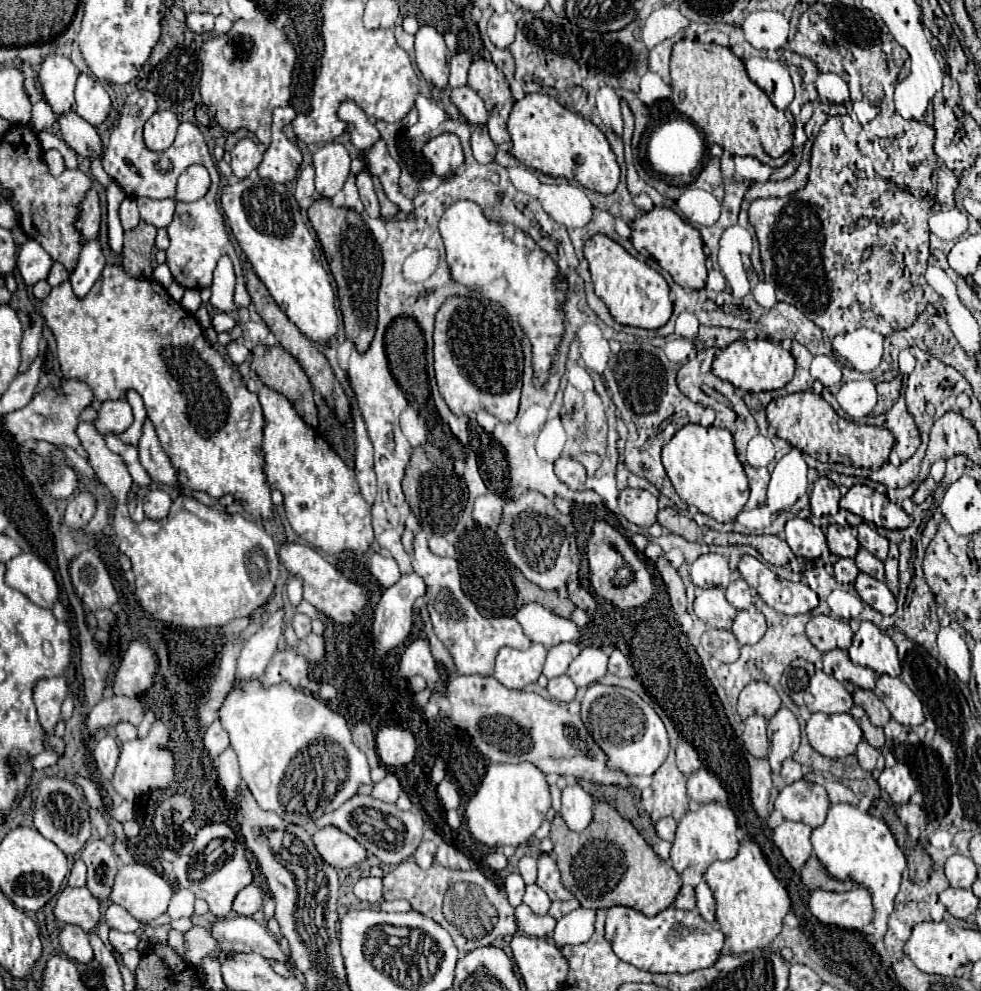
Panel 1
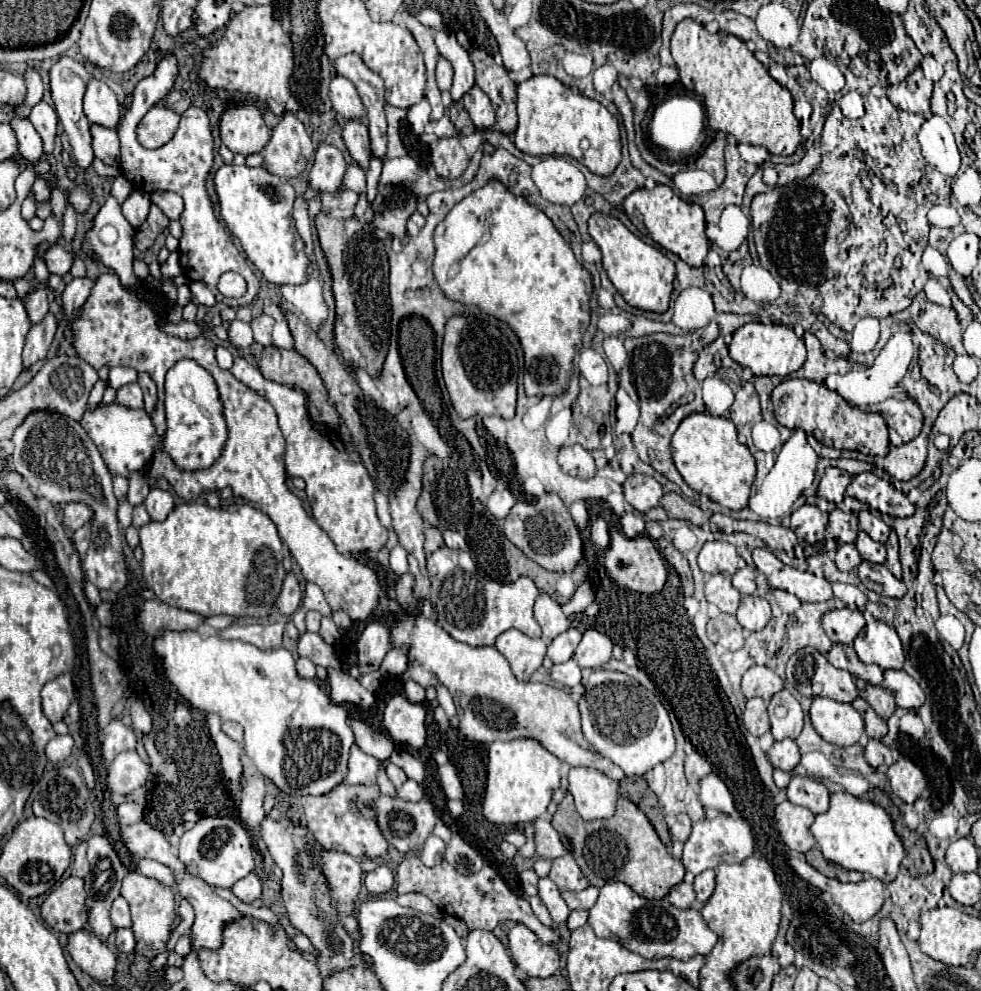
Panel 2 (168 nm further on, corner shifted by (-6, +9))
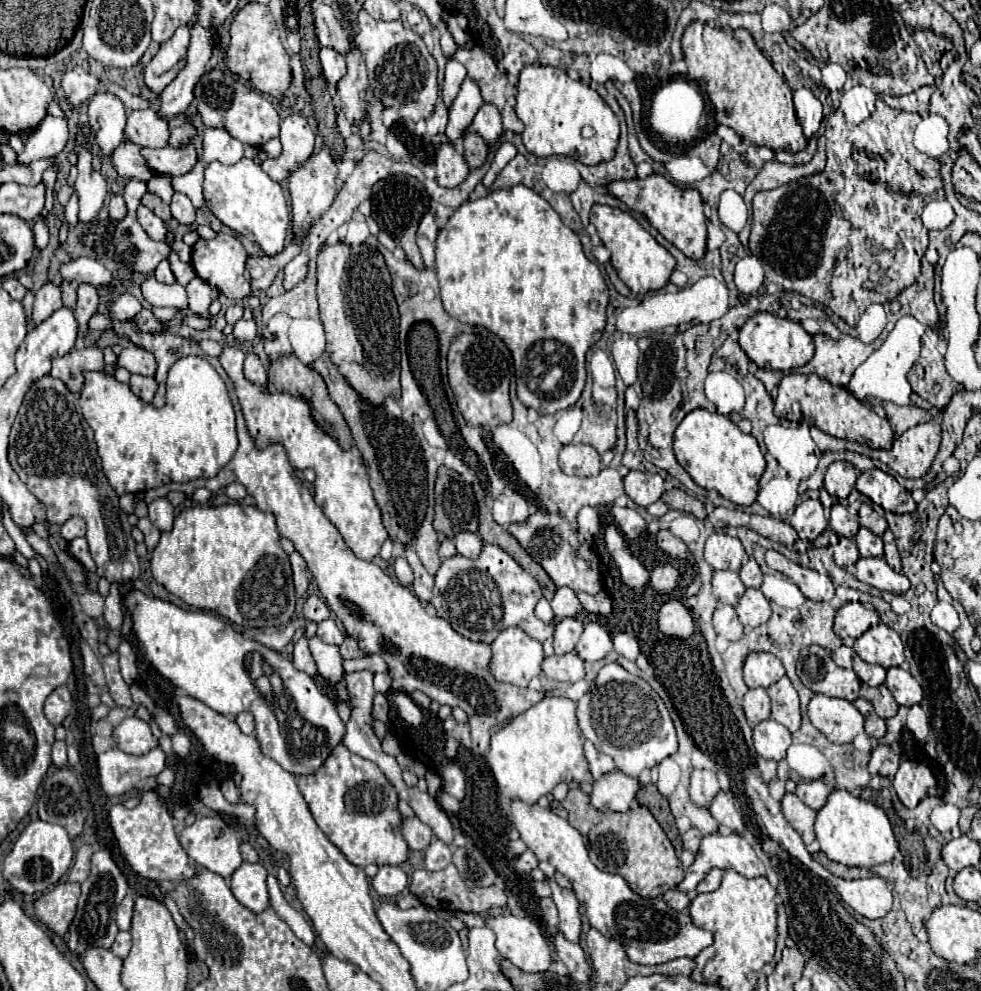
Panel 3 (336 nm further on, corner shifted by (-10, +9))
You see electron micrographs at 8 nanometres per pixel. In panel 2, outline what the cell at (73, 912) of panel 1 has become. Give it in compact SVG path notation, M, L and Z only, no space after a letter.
M81 878L63 880L41 904L41 918L55 932L73 934L87 924L87 892Z

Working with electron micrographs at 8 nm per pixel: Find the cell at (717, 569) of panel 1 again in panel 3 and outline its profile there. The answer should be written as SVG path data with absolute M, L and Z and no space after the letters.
M711 534L705 544L705 560L713 570L739 572L745 558L745 548L739 538L729 534Z

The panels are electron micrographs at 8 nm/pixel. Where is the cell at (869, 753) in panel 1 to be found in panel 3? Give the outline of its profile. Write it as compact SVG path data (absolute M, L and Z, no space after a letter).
M879 744L877 748L873 748L871 752L871 760L869 760L869 772L871 774L881 774L887 778L893 778L893 774L899 768L899 756L885 744Z

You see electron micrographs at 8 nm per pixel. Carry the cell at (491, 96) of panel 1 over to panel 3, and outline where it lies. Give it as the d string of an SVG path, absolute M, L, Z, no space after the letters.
M457 46L453 58L457 62L461 62L467 68L467 76L473 78L479 84L483 100L491 102L499 108L499 112L503 116L505 130L521 134L523 132L523 122L515 114L517 88L509 84L507 74L497 68L491 54L487 54L479 46L475 46L471 50L467 50L463 46Z

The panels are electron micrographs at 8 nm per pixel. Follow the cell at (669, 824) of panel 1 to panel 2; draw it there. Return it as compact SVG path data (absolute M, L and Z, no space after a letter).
M679 814L677 816L677 822L671 826L671 836L673 840L679 840L679 842L685 842L691 834L691 820L687 814Z

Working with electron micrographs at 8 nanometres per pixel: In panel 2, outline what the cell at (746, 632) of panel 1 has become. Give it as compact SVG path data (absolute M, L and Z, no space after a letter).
M743 596L739 610L737 610L737 622L747 630L763 630L771 618L771 606L761 596Z

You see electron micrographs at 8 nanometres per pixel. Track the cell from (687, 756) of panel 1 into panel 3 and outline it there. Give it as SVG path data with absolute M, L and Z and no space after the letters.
M693 770L691 772L691 800L697 806L709 806L713 796L719 792L719 780L713 770Z

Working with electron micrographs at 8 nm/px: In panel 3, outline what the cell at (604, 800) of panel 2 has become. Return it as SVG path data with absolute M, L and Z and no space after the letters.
M613 770L607 772L607 776L593 780L589 800L591 806L597 808L599 812L625 812L633 802L637 788L639 788L637 778Z

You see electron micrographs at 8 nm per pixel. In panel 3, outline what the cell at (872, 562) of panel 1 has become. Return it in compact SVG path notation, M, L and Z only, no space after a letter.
M859 528L857 536L855 536L857 548L861 556L877 556L883 558L883 540L881 536L875 536L871 530L867 528Z

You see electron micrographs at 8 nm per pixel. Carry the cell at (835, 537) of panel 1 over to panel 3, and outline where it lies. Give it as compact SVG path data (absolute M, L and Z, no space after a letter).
M833 504L833 506L831 506L829 526L831 526L833 532L837 532L839 536L855 538L855 532L859 530L859 518L857 518L855 514L851 514L847 508L843 508L841 504Z

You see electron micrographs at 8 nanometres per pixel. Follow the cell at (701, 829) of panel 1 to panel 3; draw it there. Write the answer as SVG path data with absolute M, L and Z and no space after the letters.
M715 832L703 836L699 854L695 854L695 862L689 866L685 880L677 888L683 892L693 892L711 868L733 868L747 878L765 876L763 862L741 834L731 832L725 836Z

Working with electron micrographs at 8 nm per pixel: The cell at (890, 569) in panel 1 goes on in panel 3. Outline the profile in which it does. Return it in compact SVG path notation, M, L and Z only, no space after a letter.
M887 530L883 534L883 542L885 542L885 562L895 570L895 572L901 572L903 566L901 566L901 556L897 552L897 546L895 546L895 536L891 530Z

